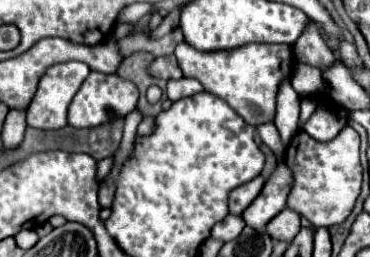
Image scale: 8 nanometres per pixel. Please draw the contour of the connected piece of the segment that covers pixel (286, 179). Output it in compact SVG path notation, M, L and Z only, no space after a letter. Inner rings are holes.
M279 161L277 169L267 179L263 191L243 211L245 223L255 229L265 227L277 213L285 209L291 187L293 187L293 173L289 173L289 167L285 165L285 161Z

